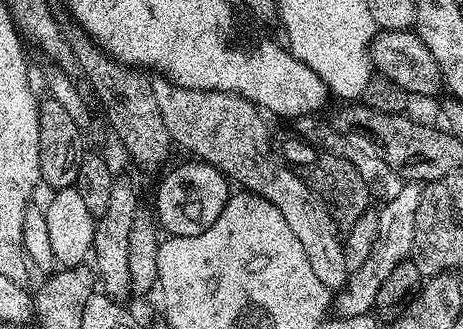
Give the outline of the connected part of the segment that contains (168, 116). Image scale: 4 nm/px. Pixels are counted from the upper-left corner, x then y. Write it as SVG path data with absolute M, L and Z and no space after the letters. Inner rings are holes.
M155 77L151 81L152 92L156 96L156 105L160 108L160 116L164 116L164 128L168 128L171 143L175 147L183 146L187 155L193 156L197 161L207 162L215 166L224 177L235 187L243 191L260 196L268 200L279 210L280 216L292 228L296 240L300 240L300 248L304 248L304 256L308 256L308 264L312 264L312 272L324 284L324 288L337 292L345 287L348 271L344 264L344 252L340 231L328 208L318 199L318 195L310 189L307 179L301 173L295 172L278 154L270 143L270 130L266 127L267 119L263 111L254 103L238 94L229 94L219 90L193 90L183 86L173 86L167 78Z

